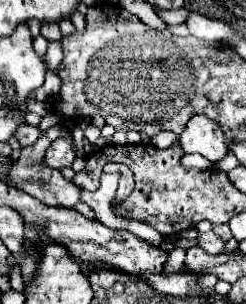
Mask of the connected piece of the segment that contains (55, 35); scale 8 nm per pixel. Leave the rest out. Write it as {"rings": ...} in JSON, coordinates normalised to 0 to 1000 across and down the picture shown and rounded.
{"rings":[[[179,76],[171,82],[171,122],[211,141],[211,135],[244,135],[252,109],[244,109],[244,95],[236,95],[228,76]]]}

